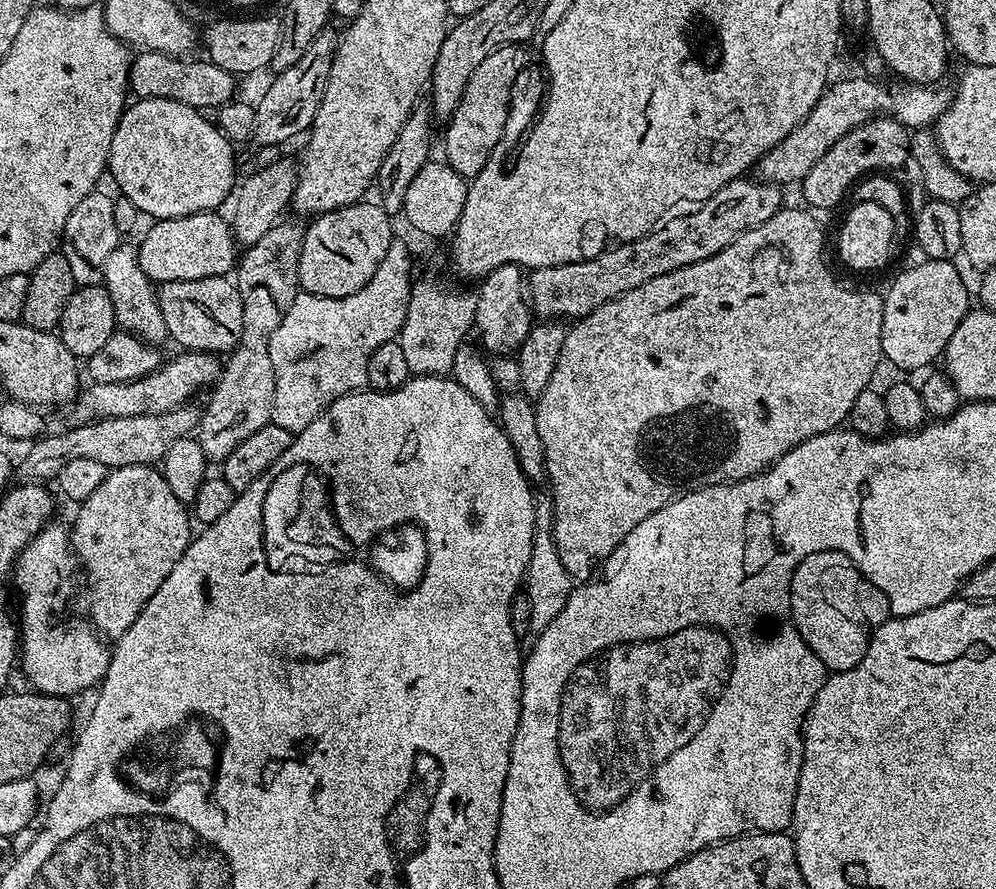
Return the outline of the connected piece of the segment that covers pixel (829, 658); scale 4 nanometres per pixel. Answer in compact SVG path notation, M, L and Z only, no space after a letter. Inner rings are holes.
M822 550L808 554L791 576L790 594L792 623L811 652L827 671L845 672L853 669L865 657L872 630L891 617L889 599L872 580L866 579L853 560L842 551Z

